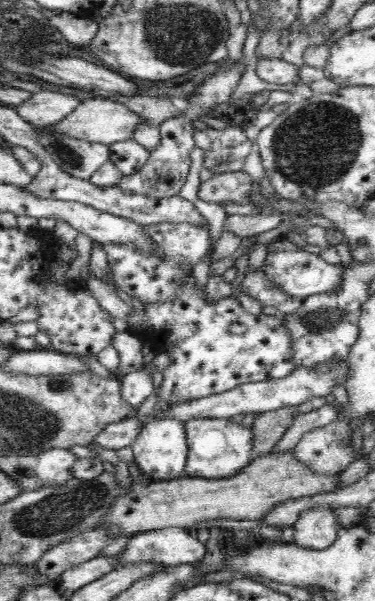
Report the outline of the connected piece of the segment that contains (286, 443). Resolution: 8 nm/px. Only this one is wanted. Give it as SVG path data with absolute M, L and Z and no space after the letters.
M323 405L318 410L297 415L293 425L283 435L283 438L278 441L277 445L273 447L272 451L274 453L292 451L305 433L331 424L338 418L338 415L339 412L330 405Z

